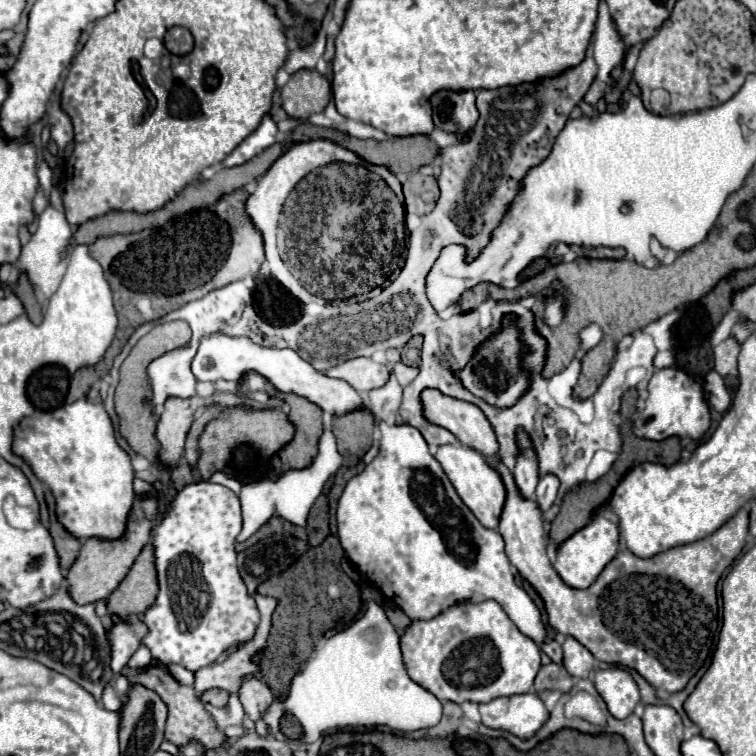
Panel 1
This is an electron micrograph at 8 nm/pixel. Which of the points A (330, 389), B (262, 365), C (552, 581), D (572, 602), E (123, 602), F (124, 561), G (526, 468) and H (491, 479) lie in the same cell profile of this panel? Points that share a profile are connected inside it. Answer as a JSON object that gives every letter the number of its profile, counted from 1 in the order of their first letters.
{"A":1,"B":1,"C":2,"D":2,"E":3,"F":4,"G":5,"H":6}

